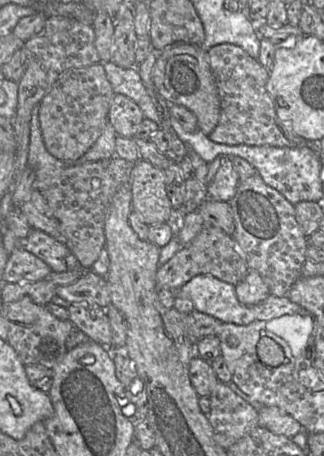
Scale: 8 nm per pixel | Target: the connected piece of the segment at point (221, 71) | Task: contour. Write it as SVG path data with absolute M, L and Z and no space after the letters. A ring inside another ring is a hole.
M229 43L213 46L207 54L220 101L220 118L208 136L210 140L225 145L306 146L306 139L292 134L280 123L274 103L266 90L269 71L258 60Z

